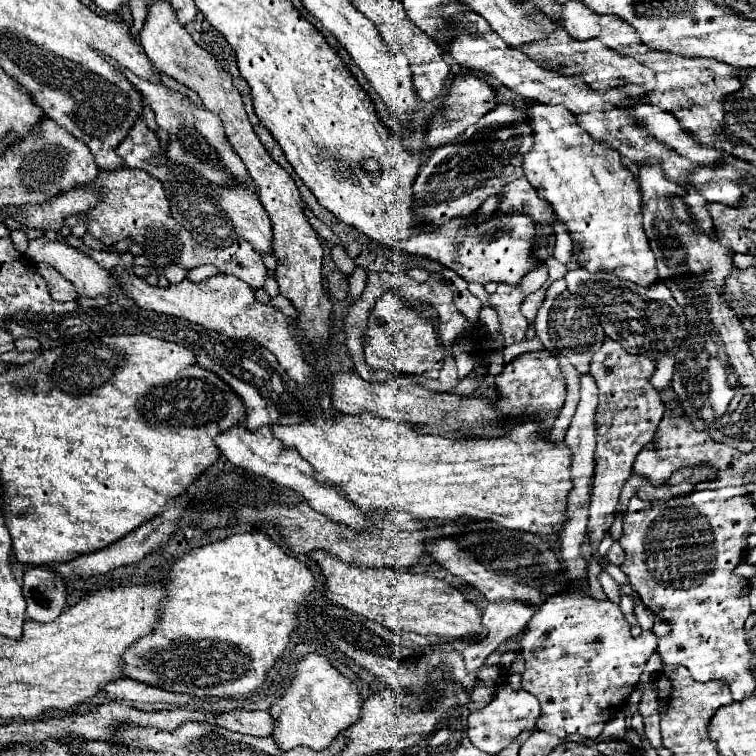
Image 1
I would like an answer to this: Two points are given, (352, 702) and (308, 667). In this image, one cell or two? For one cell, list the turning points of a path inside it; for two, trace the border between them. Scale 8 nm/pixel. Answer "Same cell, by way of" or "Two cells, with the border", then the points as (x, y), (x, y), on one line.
Same cell, by way of (329, 688), (323, 674)

